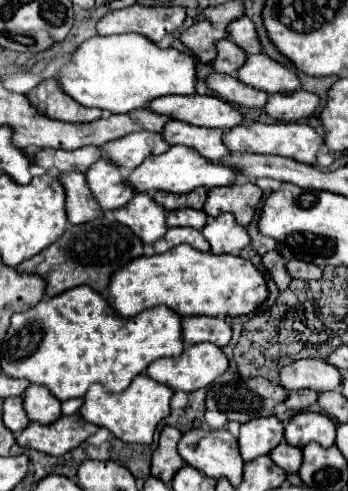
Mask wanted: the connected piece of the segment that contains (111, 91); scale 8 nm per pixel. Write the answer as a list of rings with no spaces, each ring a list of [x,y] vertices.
[[[142,34],[94,36],[80,44],[72,62],[58,72],[58,82],[82,106],[126,114],[148,106],[160,96],[174,92],[196,94],[196,62],[192,54],[176,48],[158,48],[158,44],[148,42]]]

